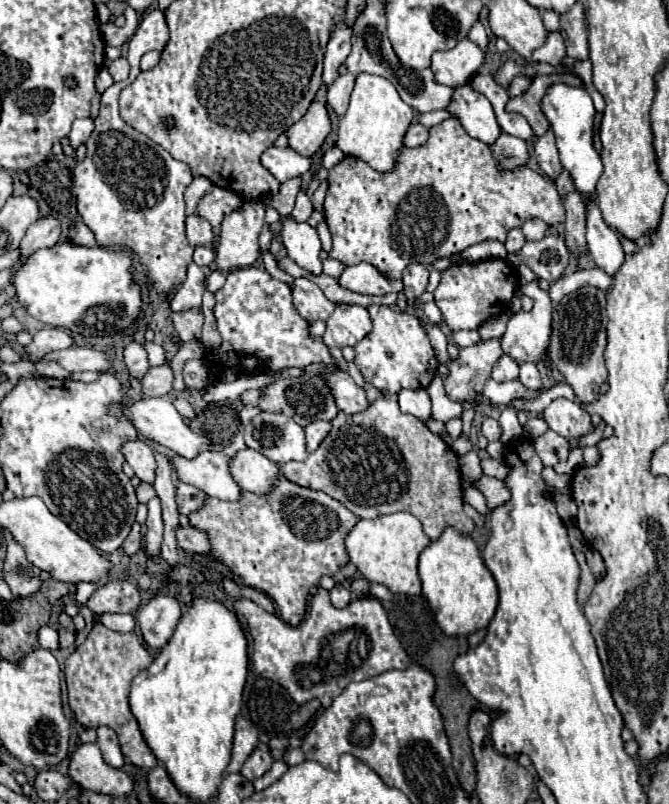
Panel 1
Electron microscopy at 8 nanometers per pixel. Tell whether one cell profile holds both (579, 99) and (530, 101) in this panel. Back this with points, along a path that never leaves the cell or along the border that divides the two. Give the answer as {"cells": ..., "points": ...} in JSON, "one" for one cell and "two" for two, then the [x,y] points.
{"cells":"two","points":[[549,128],[549,123],[541,108],[541,102],[546,91],[552,85],[558,83],[585,88]]}

